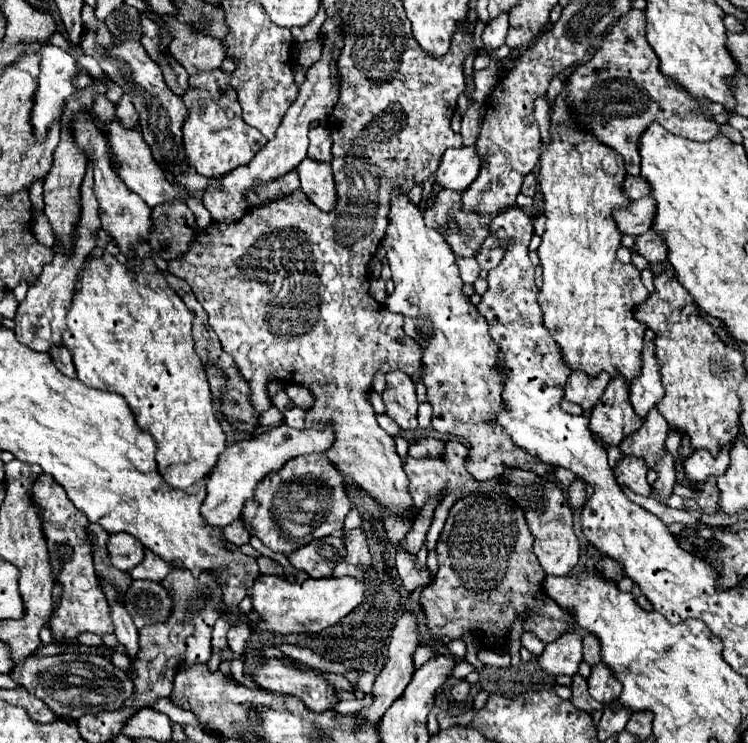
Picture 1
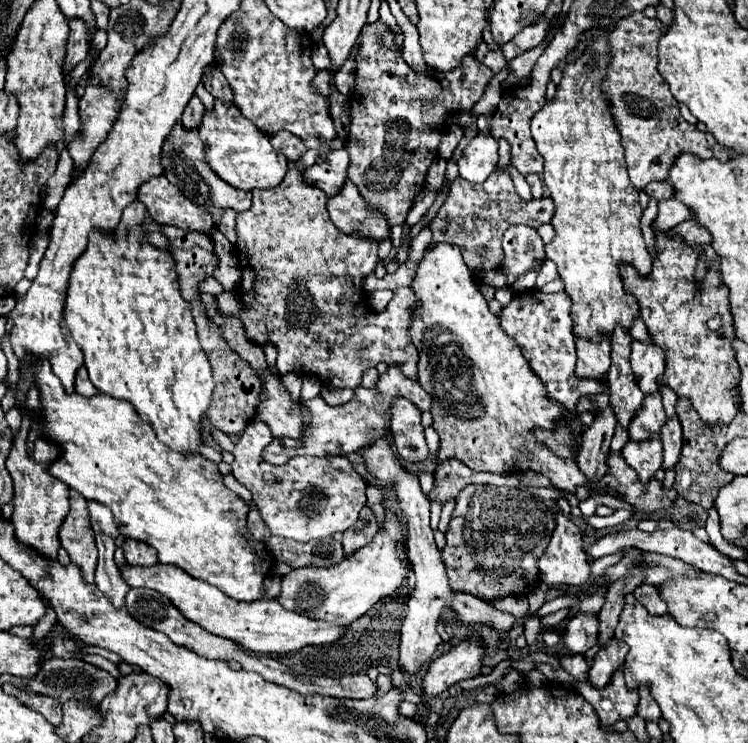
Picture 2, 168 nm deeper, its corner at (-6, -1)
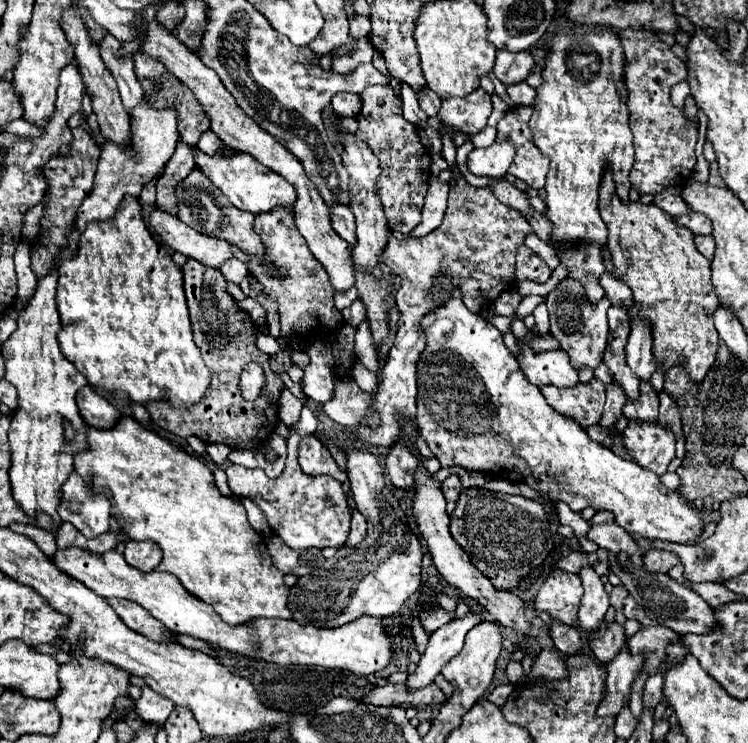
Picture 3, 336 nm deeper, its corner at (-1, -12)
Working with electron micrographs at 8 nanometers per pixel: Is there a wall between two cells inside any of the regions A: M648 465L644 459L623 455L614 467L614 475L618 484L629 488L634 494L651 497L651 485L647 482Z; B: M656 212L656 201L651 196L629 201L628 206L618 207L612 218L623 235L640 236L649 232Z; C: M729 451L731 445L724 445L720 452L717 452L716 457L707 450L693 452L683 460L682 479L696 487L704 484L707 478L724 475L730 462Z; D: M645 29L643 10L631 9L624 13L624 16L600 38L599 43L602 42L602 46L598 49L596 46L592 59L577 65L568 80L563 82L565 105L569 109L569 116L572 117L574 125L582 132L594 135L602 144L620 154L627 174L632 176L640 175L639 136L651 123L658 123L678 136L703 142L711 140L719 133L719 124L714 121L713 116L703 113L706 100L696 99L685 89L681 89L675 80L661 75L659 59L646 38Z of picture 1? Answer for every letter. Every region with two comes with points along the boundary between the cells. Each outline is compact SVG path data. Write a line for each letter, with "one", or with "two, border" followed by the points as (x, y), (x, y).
A: one
B: one
C: one
D: one

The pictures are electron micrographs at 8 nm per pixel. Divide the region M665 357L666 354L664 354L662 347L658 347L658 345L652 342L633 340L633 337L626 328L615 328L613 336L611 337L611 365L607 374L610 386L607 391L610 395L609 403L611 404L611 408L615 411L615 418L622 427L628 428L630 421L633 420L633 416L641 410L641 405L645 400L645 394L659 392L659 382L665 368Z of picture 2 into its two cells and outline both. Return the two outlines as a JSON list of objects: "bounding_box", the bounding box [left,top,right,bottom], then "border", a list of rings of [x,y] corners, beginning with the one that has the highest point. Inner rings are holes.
[{"bounding_box":[607,328,645,428],"border":[[[615,328],[611,337],[611,365],[607,374],[609,403],[615,411],[618,424],[627,428],[645,400],[629,361],[632,343],[633,337],[626,328]]]},{"bounding_box":[629,340,665,394],"border":[[[633,340],[629,361],[639,389],[642,389],[644,394],[659,392],[665,357],[662,347],[652,342]]]}]

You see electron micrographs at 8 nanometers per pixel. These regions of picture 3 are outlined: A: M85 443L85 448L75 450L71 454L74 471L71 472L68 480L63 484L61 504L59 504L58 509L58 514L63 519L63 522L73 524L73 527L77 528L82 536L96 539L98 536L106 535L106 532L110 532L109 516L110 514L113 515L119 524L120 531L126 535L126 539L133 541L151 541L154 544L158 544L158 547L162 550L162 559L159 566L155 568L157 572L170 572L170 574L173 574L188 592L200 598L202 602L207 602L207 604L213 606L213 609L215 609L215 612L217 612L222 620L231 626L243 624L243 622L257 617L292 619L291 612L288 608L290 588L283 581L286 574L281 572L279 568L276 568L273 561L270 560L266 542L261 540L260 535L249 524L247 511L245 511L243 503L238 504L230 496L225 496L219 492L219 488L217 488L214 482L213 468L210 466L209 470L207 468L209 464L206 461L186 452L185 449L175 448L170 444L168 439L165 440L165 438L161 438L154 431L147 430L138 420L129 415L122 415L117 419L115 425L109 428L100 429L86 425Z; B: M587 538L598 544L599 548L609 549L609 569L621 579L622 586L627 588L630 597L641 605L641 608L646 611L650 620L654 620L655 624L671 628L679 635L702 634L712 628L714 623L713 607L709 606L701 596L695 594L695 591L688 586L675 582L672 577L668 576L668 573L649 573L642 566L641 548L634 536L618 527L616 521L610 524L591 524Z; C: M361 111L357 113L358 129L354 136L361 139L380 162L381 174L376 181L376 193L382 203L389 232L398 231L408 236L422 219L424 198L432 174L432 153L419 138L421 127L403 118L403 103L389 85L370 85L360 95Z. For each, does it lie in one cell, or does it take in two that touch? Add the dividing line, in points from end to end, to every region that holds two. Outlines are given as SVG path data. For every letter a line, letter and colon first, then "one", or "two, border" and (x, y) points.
A: two, border (74, 470), (92, 494), (100, 494), (109, 501), (110, 513)
B: one
C: one

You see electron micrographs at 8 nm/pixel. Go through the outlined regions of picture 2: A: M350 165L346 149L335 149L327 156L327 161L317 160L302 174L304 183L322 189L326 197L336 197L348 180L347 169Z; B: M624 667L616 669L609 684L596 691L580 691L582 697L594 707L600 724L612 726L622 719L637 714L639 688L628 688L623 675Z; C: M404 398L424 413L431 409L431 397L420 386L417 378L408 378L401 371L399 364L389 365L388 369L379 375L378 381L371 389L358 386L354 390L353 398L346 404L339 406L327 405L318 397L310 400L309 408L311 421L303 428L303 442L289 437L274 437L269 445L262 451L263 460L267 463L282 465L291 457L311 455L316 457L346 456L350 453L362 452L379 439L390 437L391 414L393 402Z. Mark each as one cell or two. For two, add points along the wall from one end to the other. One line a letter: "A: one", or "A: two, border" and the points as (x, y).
A: one
B: one
C: one

